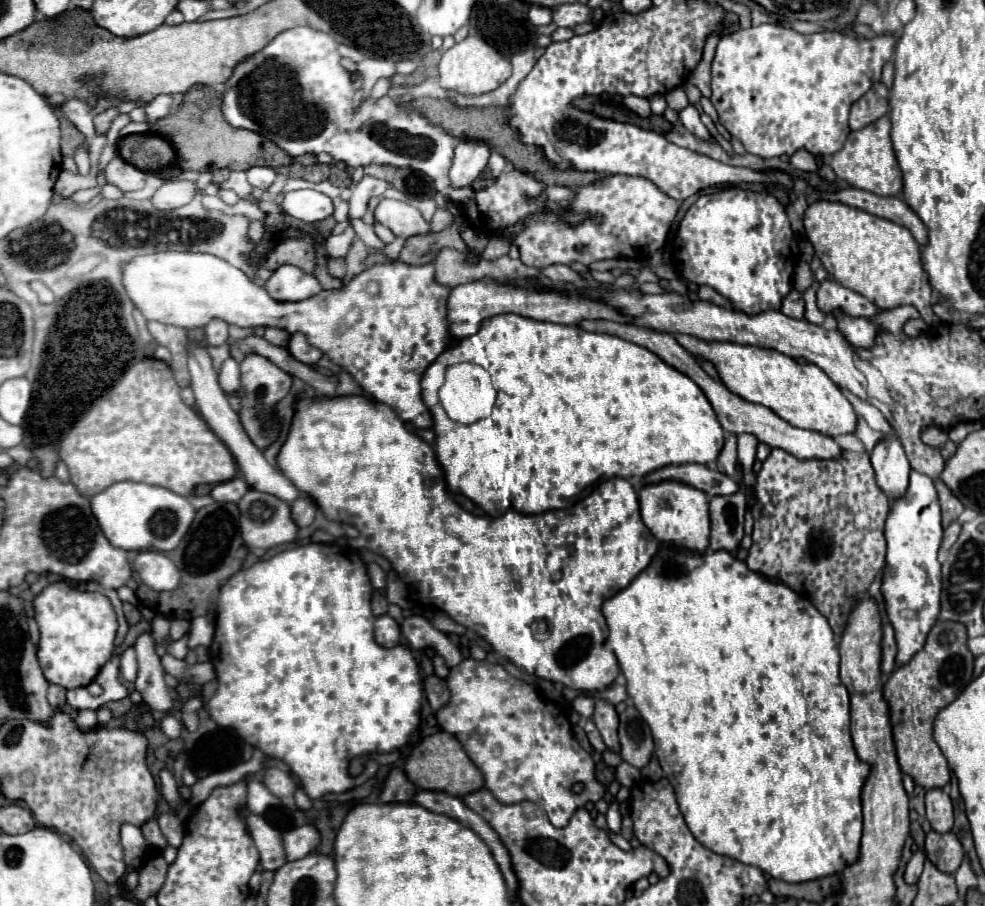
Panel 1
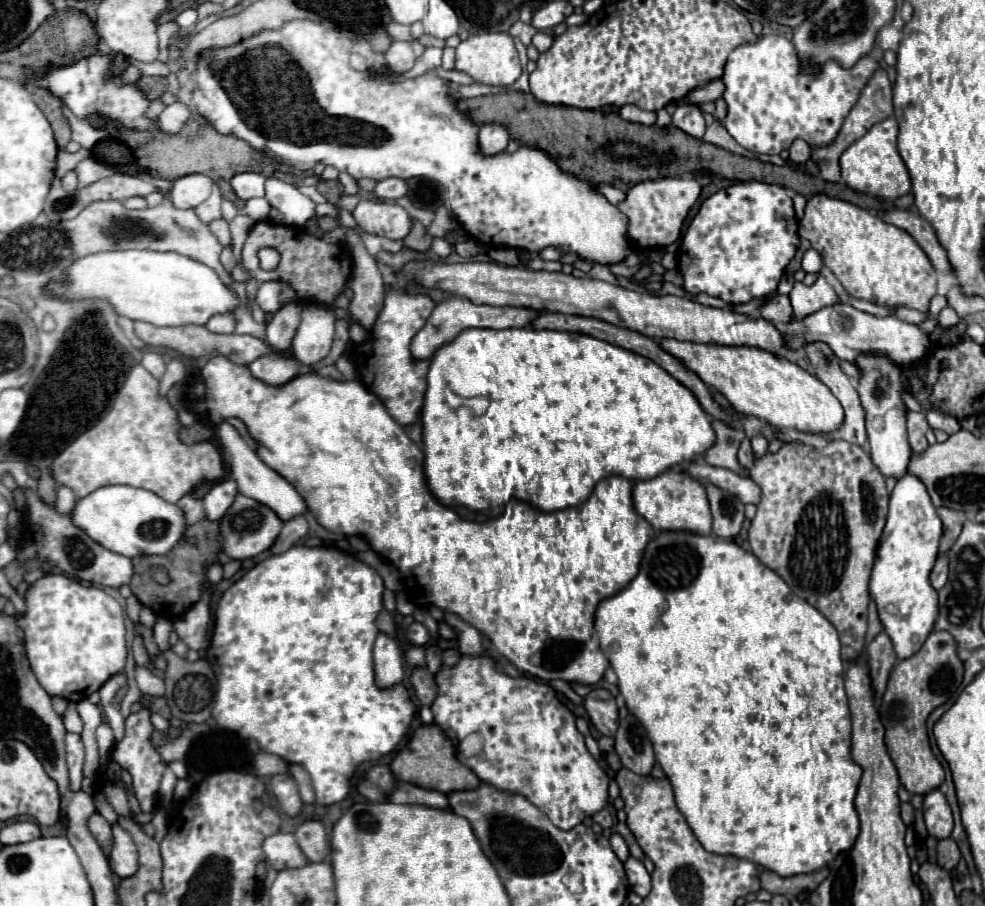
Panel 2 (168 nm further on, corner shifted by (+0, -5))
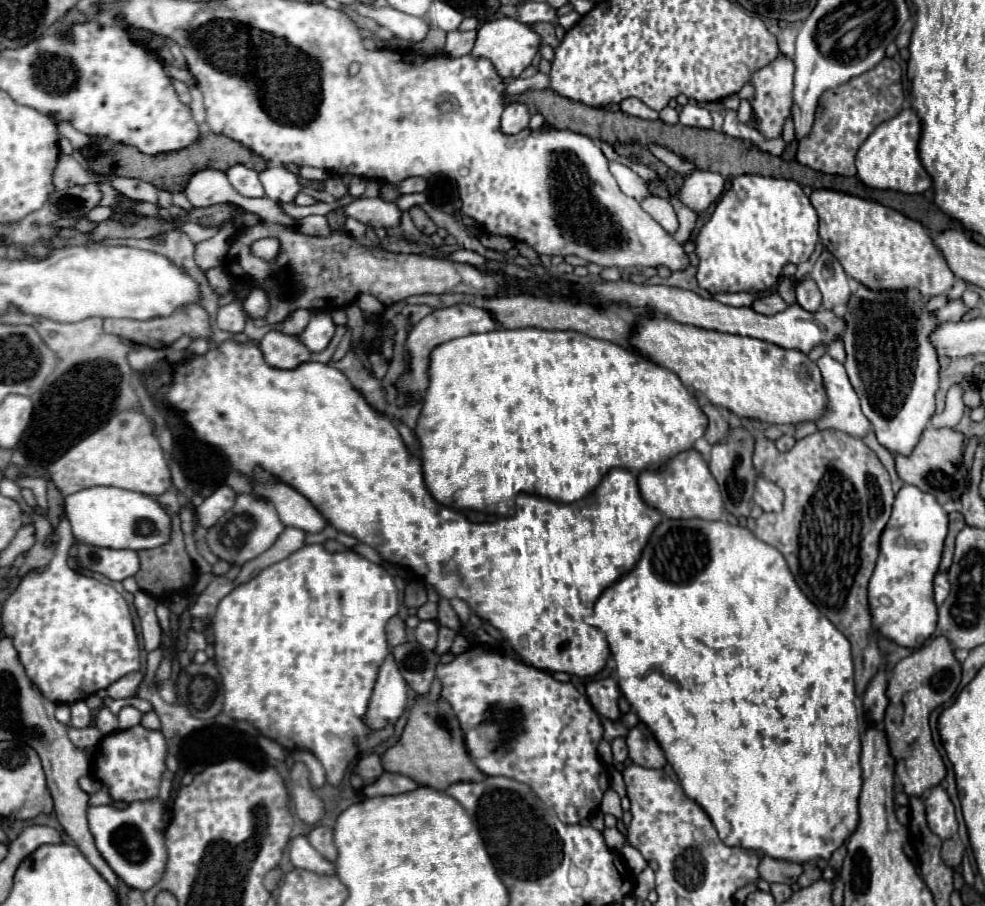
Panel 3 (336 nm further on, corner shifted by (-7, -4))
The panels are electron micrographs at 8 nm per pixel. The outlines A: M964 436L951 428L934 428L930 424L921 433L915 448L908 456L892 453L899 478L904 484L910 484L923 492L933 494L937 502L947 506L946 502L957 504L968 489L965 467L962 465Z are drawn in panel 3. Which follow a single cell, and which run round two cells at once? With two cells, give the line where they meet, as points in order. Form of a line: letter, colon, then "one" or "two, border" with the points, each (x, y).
A: one

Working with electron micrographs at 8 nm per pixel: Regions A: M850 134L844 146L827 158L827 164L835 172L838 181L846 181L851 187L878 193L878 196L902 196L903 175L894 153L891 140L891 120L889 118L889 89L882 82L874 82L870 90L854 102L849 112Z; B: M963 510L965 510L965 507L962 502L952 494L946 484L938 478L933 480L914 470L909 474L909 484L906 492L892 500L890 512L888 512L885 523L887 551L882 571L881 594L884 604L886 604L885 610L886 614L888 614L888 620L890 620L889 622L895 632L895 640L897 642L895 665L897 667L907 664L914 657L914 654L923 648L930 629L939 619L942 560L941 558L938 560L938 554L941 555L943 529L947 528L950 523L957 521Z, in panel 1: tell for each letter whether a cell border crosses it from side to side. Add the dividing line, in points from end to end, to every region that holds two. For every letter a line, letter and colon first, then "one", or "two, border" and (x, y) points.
A: two, border (888, 115), (882, 115), (863, 127), (851, 131)
B: two, border (934, 480), (933, 484), (940, 506), (940, 522), (943, 528)

